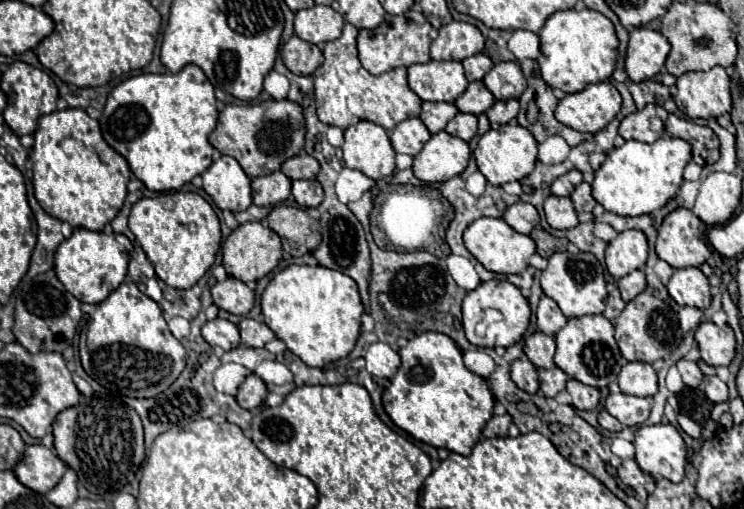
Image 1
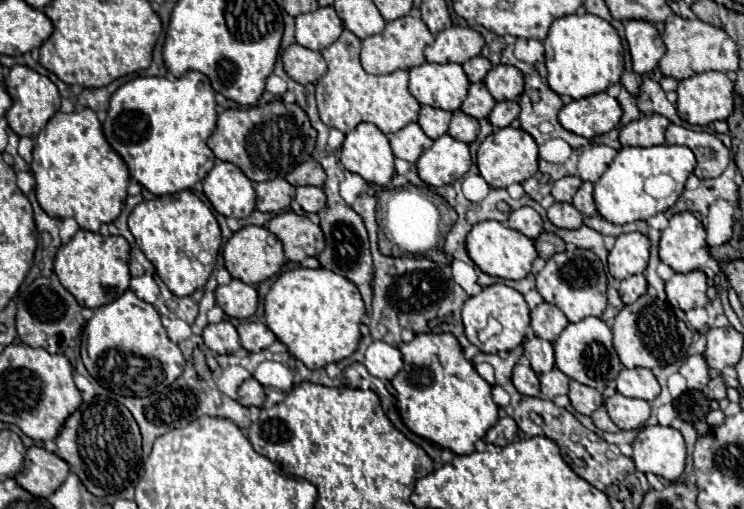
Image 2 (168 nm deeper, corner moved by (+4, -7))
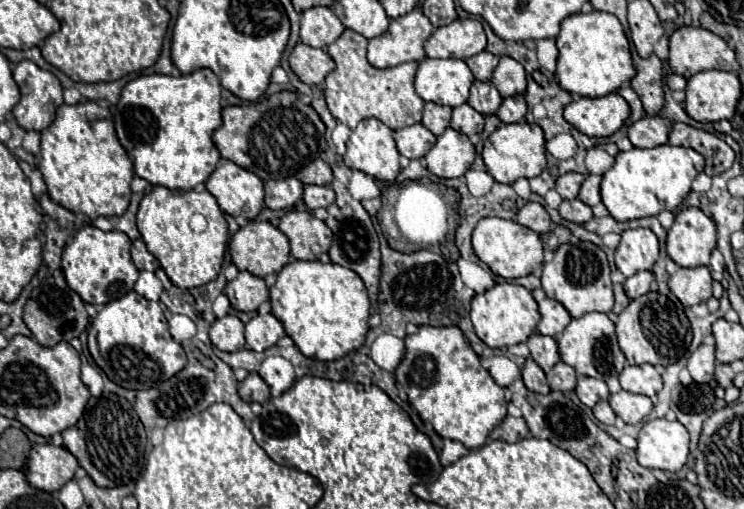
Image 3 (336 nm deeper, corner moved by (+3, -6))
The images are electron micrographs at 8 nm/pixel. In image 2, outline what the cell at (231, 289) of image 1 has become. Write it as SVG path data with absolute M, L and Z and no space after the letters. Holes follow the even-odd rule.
M234 278L230 284L216 288L216 304L232 318L248 318L258 308L258 292L254 286Z

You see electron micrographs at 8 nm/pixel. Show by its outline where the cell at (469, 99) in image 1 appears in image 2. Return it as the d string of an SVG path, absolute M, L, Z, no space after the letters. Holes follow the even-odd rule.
M478 82L478 84L472 84L470 90L468 90L468 96L466 100L462 102L460 110L474 116L474 118L486 118L492 108L496 106L496 100L492 98L492 94L488 92L488 88L484 86L484 82Z

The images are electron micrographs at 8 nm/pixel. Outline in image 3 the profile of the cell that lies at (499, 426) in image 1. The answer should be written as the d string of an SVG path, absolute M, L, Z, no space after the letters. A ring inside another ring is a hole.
M507 415L501 425L497 425L491 431L491 439L499 439L505 443L517 443L521 439L525 439L529 435L529 429L525 429L525 421L523 417L511 417Z

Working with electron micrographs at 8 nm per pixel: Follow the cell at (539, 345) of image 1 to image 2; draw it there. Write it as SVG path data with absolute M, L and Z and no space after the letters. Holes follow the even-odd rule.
M538 336L524 342L524 356L530 360L530 366L536 374L544 374L554 368L554 348L550 342L540 340Z

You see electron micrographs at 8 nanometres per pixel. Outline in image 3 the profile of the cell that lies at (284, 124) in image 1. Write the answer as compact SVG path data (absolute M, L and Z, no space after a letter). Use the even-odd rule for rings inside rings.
M281 91L249 105L233 105L223 109L223 125L213 133L223 159L249 169L259 179L293 177L301 167L319 157L327 149L325 125L311 105L299 101L297 93Z

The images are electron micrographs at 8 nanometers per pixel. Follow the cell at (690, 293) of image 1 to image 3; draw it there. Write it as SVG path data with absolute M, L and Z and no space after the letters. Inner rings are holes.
M679 267L677 273L669 277L671 293L685 307L705 303L711 297L711 283L713 283L713 279L711 279L707 267L695 267L695 269Z

